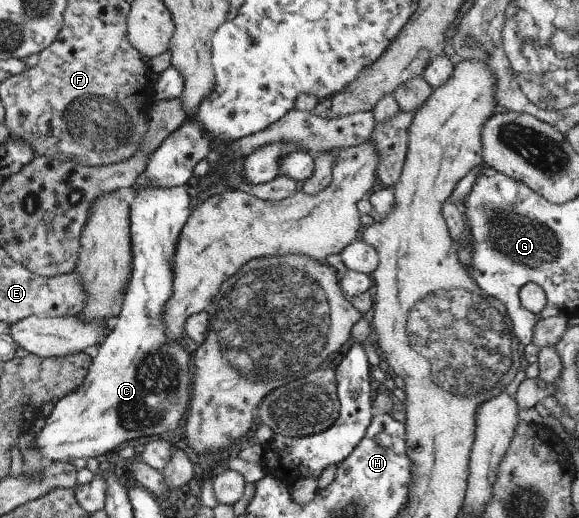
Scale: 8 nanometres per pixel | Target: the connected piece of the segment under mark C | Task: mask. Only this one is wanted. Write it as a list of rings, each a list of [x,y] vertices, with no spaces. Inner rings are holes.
[[[146,185],[135,190],[128,218],[131,272],[125,286],[122,309],[98,344],[98,352],[91,359],[83,384],[54,404],[53,410],[44,418],[42,430],[34,434],[33,450],[43,459],[43,463],[64,463],[70,458],[95,458],[118,450],[120,444],[127,440],[172,432],[178,426],[178,420],[187,410],[189,402],[190,382],[193,378],[189,353],[192,346],[186,341],[168,341],[161,317],[163,305],[171,294],[171,265],[177,237],[190,215],[193,202],[183,185]]]

